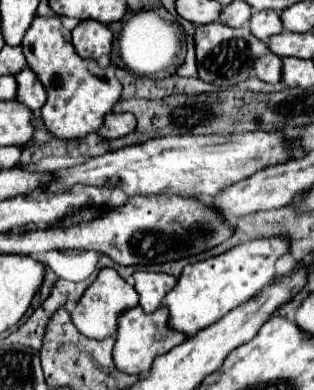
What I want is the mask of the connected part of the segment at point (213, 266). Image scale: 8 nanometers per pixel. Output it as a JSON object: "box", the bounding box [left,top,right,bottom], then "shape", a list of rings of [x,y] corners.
{"box":[164,238,288,336],"shape":[[[266,238],[266,240],[250,240],[224,254],[188,264],[182,270],[176,286],[164,298],[164,304],[170,312],[168,328],[182,332],[184,336],[194,336],[196,332],[218,322],[224,314],[248,302],[256,292],[260,292],[272,282],[272,278],[276,276],[274,262],[286,252],[288,252],[286,240]]]}

